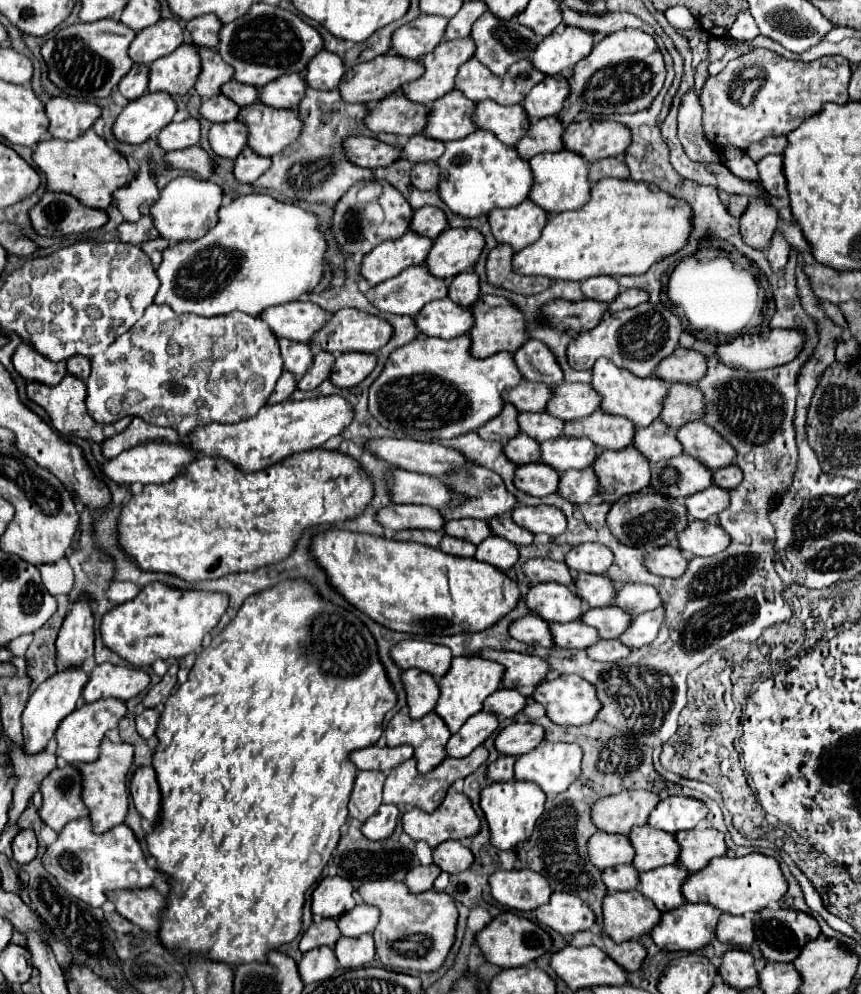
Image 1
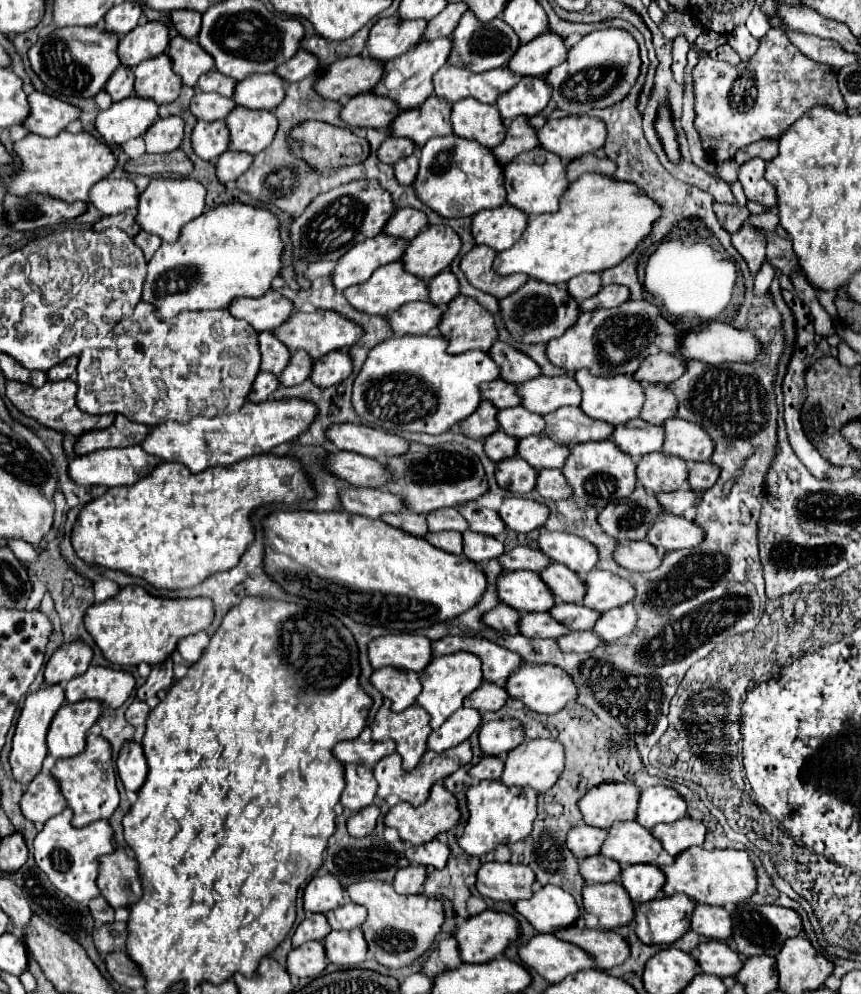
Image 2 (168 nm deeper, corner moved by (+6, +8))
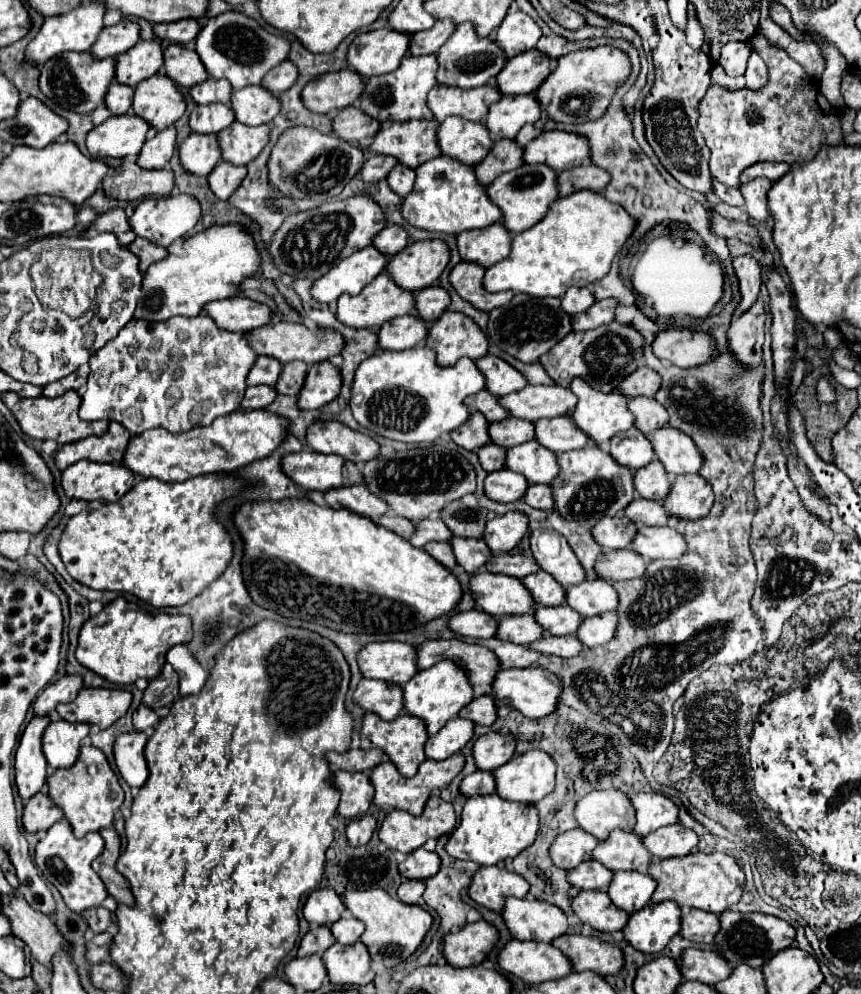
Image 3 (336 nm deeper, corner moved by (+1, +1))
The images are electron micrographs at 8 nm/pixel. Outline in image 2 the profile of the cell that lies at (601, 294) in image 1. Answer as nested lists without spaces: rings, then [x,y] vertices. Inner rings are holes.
[[[598,273],[578,275],[578,277],[568,281],[568,291],[580,303],[580,301],[584,301],[584,299],[588,299],[588,297],[592,297],[592,295],[596,295],[600,291],[600,287],[602,287],[600,281],[602,279],[600,279]]]

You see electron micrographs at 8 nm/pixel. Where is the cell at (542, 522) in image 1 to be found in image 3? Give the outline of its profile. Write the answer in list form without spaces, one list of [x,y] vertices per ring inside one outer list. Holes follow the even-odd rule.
[[[507,512],[507,514],[491,518],[487,522],[485,532],[483,532],[483,540],[487,542],[487,546],[493,554],[509,552],[527,534],[527,528],[529,528],[529,522],[527,522],[525,514]]]

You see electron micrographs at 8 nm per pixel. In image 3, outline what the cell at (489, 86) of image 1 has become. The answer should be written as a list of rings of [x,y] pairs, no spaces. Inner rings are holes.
[[[437,84],[427,96],[427,106],[431,108],[437,122],[443,122],[447,116],[461,116],[471,122],[483,122],[489,104],[497,102],[499,98],[501,94],[493,84],[469,90]]]

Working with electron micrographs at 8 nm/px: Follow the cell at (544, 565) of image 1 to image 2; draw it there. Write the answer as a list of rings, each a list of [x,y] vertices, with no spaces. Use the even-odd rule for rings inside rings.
[[[514,547],[510,553],[504,553],[500,557],[500,563],[504,565],[504,569],[508,571],[520,571],[520,569],[530,569],[540,573],[542,567],[548,567],[552,563],[552,559],[548,555],[542,555],[542,551],[538,549],[530,549],[530,547]]]

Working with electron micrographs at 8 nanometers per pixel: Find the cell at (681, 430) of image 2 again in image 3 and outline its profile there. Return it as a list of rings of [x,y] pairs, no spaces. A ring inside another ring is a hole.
[[[659,428],[653,432],[651,446],[657,460],[665,466],[665,470],[673,476],[697,472],[703,464],[703,456],[695,442],[681,430],[675,428]]]

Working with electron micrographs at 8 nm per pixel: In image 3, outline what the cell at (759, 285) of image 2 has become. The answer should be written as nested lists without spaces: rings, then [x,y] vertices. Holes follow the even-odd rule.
[[[759,298],[745,314],[733,318],[729,330],[727,330],[727,340],[729,340],[729,350],[747,366],[749,370],[757,368],[763,362],[763,322],[765,322],[765,310],[763,310],[763,300]]]

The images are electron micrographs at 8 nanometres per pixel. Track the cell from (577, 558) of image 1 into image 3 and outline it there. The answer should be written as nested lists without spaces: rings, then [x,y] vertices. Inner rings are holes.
[[[555,530],[531,532],[531,552],[541,570],[551,574],[561,586],[569,588],[585,580],[585,570],[571,552],[567,540]]]

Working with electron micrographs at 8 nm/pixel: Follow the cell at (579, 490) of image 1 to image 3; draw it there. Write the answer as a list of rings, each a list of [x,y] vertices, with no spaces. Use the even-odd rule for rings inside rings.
[[[533,484],[533,486],[529,486],[527,492],[525,492],[525,496],[523,496],[523,500],[531,508],[541,508],[541,510],[553,508],[551,488],[547,484]]]

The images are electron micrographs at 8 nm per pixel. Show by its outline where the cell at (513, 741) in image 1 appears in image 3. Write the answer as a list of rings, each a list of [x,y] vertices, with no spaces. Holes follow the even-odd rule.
[[[487,732],[479,736],[473,744],[475,766],[485,772],[493,772],[505,762],[509,762],[515,754],[515,738],[511,734]]]

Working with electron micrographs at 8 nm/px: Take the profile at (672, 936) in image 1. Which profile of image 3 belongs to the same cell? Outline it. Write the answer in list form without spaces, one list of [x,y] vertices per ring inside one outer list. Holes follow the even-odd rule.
[[[649,902],[643,910],[637,910],[635,914],[629,916],[629,922],[623,928],[625,940],[639,952],[643,954],[659,954],[675,934],[679,934],[681,928],[681,910],[675,906],[675,902],[661,902],[653,904]]]

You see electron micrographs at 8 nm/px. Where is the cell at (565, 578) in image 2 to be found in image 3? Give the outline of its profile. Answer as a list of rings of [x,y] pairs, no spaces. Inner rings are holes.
[[[539,570],[535,574],[525,576],[521,582],[523,582],[523,586],[527,586],[527,590],[535,598],[537,606],[559,606],[559,604],[563,604],[565,588],[559,586],[559,582],[555,582],[555,578],[551,578],[551,574]]]

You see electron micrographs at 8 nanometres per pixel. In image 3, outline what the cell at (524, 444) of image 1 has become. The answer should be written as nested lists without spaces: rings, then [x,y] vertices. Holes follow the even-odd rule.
[[[485,444],[479,452],[479,462],[483,466],[485,472],[493,472],[493,470],[499,470],[505,466],[505,448],[501,446],[495,446],[495,444]]]

